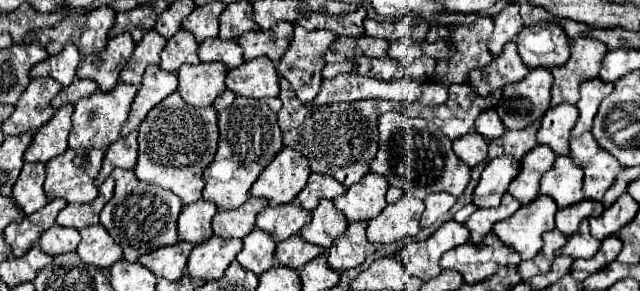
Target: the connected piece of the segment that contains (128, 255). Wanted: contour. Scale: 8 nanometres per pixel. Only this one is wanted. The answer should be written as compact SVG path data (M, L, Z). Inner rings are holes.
M116 169L112 177L116 181L116 187L112 199L100 211L100 225L124 249L124 259L138 261L138 257L144 253L174 245L178 241L176 219L182 211L182 201L170 191L138 181L132 171Z

